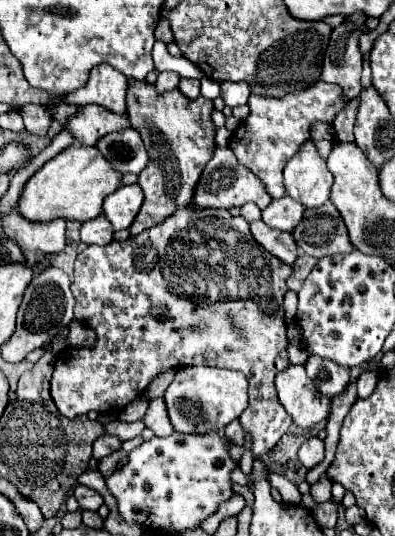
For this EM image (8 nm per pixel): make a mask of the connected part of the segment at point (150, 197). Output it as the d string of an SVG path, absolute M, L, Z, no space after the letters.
M135 82L129 92L127 92L127 112L129 112L129 120L131 126L141 134L141 138L145 140L145 148L149 152L149 164L147 168L139 174L139 186L145 192L145 200L143 206L135 218L135 222L131 224L129 232L131 236L161 224L163 220L167 220L169 216L173 216L177 210L181 208L193 208L193 196L195 196L195 186L197 180L201 178L201 172L205 168L205 164L213 158L215 152L215 124L211 120L211 112L213 112L213 102L199 96L197 100L189 100L185 96L181 96L181 92L171 90L165 92L163 96L159 96L155 92L155 86L147 84L147 82Z

